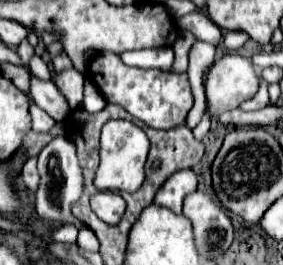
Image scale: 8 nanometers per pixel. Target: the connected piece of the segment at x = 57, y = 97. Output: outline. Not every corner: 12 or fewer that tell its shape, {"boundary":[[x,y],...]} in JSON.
{"boundary":[[32,76],[32,100],[56,122],[70,114],[52,80]]}

